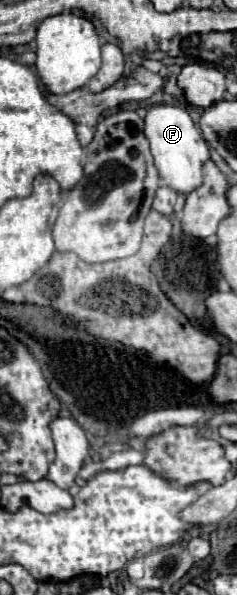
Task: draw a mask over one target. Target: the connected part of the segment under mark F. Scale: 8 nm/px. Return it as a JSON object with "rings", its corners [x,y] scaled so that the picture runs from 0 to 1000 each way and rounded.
{"rings":[[[637,178],[612,195],[612,232],[637,242],[637,259],[654,266],[654,279],[696,313],[764,326],[797,326],[848,309],[848,279],[865,269],[882,269],[882,249],[772,178]]]}

